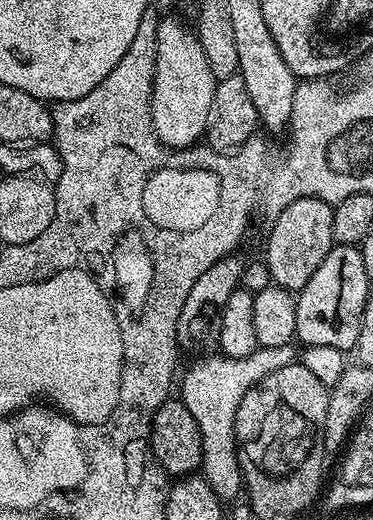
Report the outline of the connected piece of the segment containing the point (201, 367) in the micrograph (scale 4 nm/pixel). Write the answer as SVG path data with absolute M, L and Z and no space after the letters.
M295 345L259 347L250 356L228 358L219 352L209 353L201 357L184 374L184 383L178 391L179 397L190 408L190 416L198 420L198 432L202 432L202 452L204 453L203 467L232 468L237 467L238 452L236 451L236 417L238 404L242 404L242 396L256 382L260 382L270 372L278 372L278 368L286 368L297 357Z

